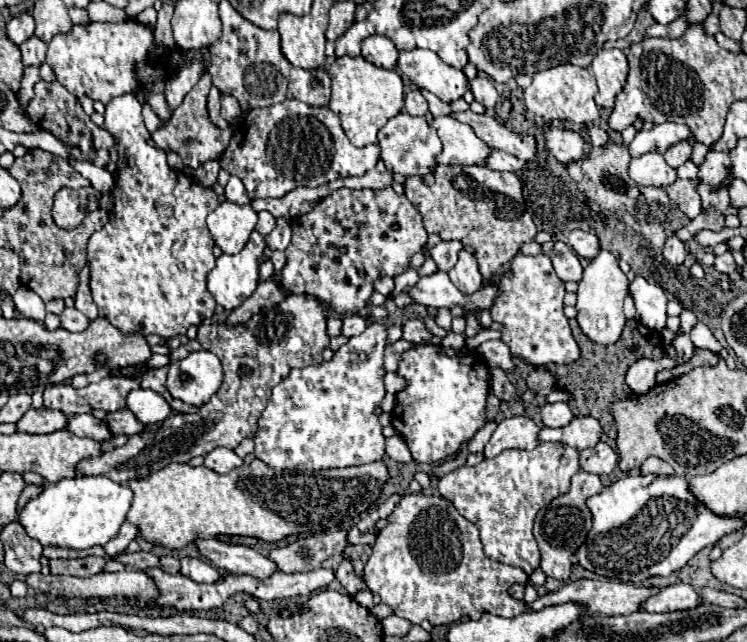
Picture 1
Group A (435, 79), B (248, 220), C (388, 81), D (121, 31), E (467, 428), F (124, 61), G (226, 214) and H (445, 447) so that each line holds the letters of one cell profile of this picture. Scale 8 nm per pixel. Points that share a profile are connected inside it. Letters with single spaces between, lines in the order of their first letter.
A
B G
C
D F
E H

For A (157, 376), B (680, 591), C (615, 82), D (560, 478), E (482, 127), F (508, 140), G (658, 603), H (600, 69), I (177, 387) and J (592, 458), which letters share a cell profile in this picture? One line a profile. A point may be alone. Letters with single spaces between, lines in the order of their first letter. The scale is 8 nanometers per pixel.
A
B G
C H
D
E F
I
J

